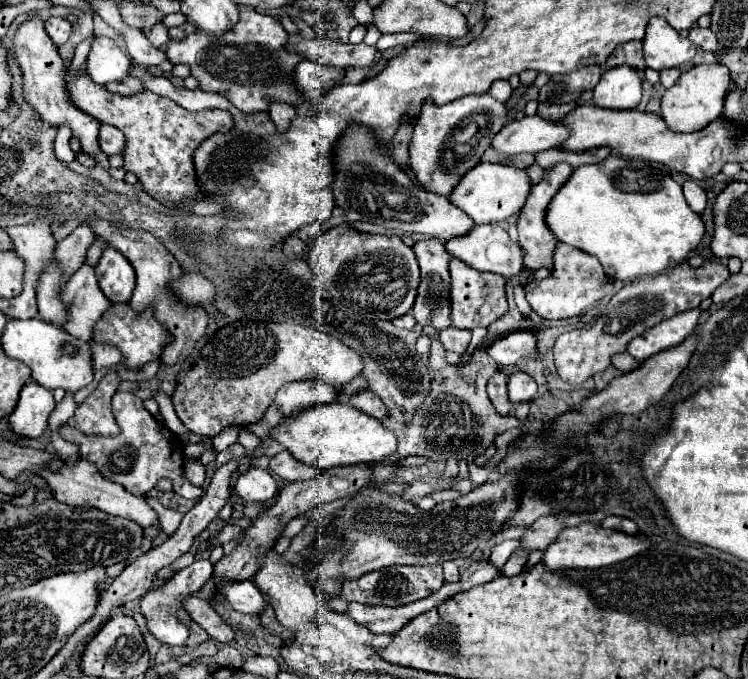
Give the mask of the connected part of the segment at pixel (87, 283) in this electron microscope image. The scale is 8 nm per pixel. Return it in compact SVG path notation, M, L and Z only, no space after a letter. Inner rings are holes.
M84 264L76 274L72 274L64 286L64 304L68 310L68 322L64 322L64 330L80 340L92 340L94 324L100 320L104 310L112 306L112 302L102 294L96 282L94 268Z

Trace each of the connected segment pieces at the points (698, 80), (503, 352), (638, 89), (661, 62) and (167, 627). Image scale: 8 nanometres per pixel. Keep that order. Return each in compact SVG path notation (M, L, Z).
M700 64L682 72L678 82L662 98L662 118L674 132L698 132L722 114L724 98L730 90L730 74L720 64Z
M516 330L492 342L486 352L498 366L510 366L516 364L522 356L536 354L536 336L530 330Z
M616 66L602 74L594 88L594 104L612 110L636 108L642 98L642 82L630 66Z
M654 16L646 26L646 36L642 40L646 68L664 70L678 68L690 62L696 54L696 46L682 38L662 16Z
M196 560L188 568L176 572L160 588L154 588L146 596L142 596L140 610L142 610L142 616L146 618L146 628L158 642L166 642L170 648L184 648L186 646L188 628L184 626L184 622L178 620L178 610L184 608L184 598L190 594L196 594L206 584L206 580L212 576L212 572L214 572L214 564L210 560Z

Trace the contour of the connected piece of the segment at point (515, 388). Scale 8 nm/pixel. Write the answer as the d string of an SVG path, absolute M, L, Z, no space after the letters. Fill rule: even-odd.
M514 372L508 378L508 396L514 404L520 402L528 402L536 396L536 380L532 376L528 376L526 372Z

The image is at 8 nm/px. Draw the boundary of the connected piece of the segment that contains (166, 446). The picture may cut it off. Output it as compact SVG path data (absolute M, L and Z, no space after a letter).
M116 392L112 398L112 410L116 424L120 426L118 436L86 436L68 424L60 426L60 436L66 442L74 442L84 460L96 464L106 478L122 484L134 496L144 496L148 490L156 488L160 478L170 478L174 492L184 498L194 500L202 496L202 488L194 484L190 486L184 480L184 442L168 428L158 424L138 396L130 392Z

